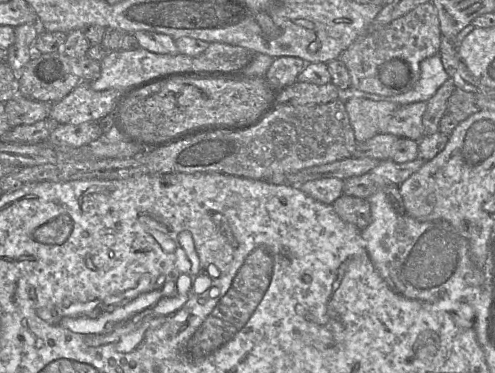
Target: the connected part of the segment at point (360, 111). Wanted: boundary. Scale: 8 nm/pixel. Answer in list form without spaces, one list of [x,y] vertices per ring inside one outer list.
[[[351,98],[346,101],[345,107],[358,143],[382,133],[382,127],[399,108],[394,102],[366,98]]]

